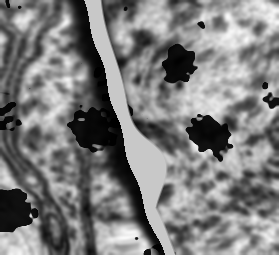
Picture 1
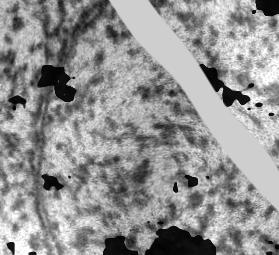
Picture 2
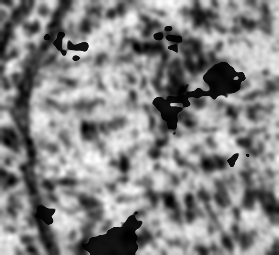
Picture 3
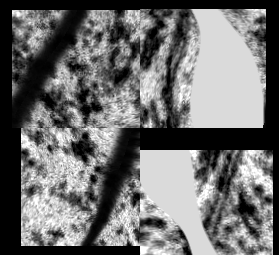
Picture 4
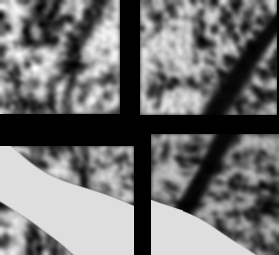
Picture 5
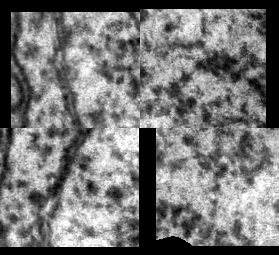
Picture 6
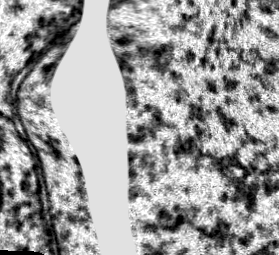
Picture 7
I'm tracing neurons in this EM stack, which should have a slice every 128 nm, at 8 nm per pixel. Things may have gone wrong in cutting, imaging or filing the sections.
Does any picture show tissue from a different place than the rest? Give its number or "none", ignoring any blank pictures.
none

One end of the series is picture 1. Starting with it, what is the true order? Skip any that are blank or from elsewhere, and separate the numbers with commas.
1, 6, 7, 2, 4, 5, 3

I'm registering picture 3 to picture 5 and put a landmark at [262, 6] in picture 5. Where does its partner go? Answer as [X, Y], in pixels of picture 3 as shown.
[221, 7]

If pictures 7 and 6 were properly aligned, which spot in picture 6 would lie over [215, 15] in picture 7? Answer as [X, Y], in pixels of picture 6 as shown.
[158, 30]

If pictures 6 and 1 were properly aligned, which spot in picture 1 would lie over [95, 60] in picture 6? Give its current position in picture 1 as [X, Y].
[123, 205]

